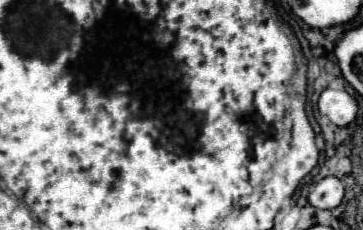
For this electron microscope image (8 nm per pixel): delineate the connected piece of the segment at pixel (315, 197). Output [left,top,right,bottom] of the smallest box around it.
[309,177,345,209]

